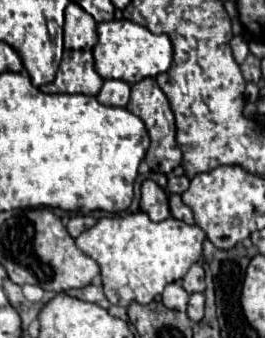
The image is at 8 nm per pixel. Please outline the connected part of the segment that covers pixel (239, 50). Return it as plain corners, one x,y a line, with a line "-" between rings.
233,35
233,39
231,39
231,49
233,49
235,61
237,61
237,63
243,63
245,57
247,57
247,53
249,53
249,47
247,47
247,43
245,43
239,35

